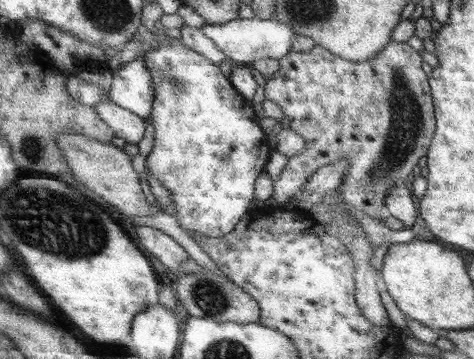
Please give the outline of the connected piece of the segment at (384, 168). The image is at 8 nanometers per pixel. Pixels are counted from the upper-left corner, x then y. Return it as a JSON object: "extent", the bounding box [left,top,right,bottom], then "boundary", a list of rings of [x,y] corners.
{"extent":[265,41,437,220],"boundary":[[[396,41],[384,46],[384,50],[368,62],[350,62],[320,45],[315,45],[310,52],[291,49],[281,58],[274,76],[266,79],[265,98],[280,105],[284,115],[292,119],[289,127],[302,136],[307,150],[288,159],[286,168],[274,182],[274,200],[280,204],[288,202],[303,190],[302,185],[320,167],[348,159],[348,170],[337,190],[343,201],[376,220],[390,216],[387,208],[388,190],[408,180],[416,162],[426,156],[437,130],[435,104],[432,104],[428,74],[422,70],[422,62],[422,55],[412,46]]]}

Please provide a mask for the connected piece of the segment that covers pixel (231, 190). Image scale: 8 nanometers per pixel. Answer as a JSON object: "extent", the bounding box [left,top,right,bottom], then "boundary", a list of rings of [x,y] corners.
{"extent":[144,34,270,237],"boundary":[[[158,34],[161,42],[156,48],[146,47],[144,52],[144,59],[146,59],[148,70],[151,71],[151,78],[154,81],[155,100],[152,106],[152,114],[150,124],[154,127],[156,134],[154,134],[154,147],[150,154],[146,157],[146,165],[149,168],[149,175],[156,176],[165,188],[168,188],[172,193],[172,201],[174,201],[174,209],[176,209],[176,220],[179,221],[180,226],[189,232],[190,236],[200,235],[206,237],[221,237],[225,234],[231,233],[235,226],[243,220],[246,213],[250,212],[250,201],[255,198],[255,183],[260,176],[261,171],[264,171],[266,162],[270,159],[270,146],[268,146],[268,138],[266,134],[260,130],[258,122],[256,122],[256,114],[252,110],[252,101],[245,99],[243,95],[236,90],[232,85],[231,79],[227,78],[220,70],[219,65],[210,62],[208,58],[199,51],[192,50],[191,47],[186,46],[182,40],[170,38],[166,34]]]}

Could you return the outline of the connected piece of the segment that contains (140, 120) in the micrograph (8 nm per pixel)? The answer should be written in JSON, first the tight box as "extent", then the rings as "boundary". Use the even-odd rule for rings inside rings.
{"extent":[96,100,149,146],"boundary":[[[112,100],[100,102],[96,105],[96,111],[104,122],[113,129],[113,132],[123,138],[129,146],[138,145],[146,134],[146,127],[149,126],[147,118],[137,116],[129,110],[118,106]]]}

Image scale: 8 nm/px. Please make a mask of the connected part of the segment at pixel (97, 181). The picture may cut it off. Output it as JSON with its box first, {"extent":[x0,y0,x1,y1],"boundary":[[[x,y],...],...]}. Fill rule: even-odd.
{"extent":[56,133,161,218],"boundary":[[[63,133],[56,142],[63,150],[64,159],[68,167],[72,169],[74,179],[92,192],[96,192],[102,201],[108,202],[128,217],[146,218],[146,216],[154,216],[161,211],[160,203],[156,206],[148,204],[142,184],[138,180],[138,174],[132,168],[133,156],[128,156],[127,150],[121,150],[112,144],[100,143],[82,134]]]}

